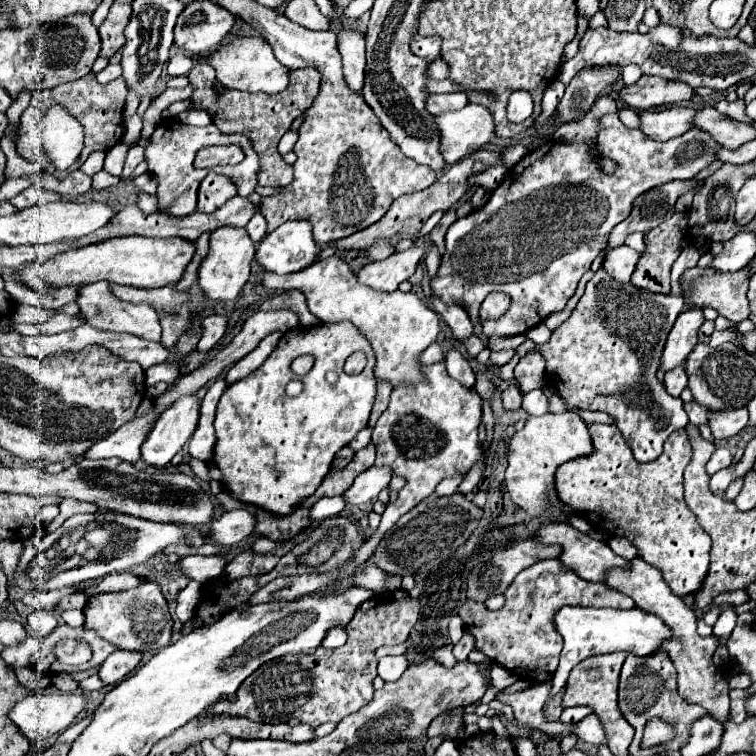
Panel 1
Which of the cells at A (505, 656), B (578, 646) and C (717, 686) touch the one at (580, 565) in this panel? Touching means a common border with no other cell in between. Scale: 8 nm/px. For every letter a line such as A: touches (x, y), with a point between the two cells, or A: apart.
A: touches (578, 574)
B: apart
C: touches (616, 568)

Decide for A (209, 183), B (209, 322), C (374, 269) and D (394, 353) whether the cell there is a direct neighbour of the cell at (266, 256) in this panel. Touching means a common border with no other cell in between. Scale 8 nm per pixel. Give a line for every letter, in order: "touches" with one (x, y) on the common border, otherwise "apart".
A: apart
B: apart
C: apart
D: touches (292, 272)

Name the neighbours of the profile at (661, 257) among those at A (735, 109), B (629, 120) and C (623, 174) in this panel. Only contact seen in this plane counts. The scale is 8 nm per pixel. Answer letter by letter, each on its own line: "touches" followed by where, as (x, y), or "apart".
A: apart
B: apart
C: apart

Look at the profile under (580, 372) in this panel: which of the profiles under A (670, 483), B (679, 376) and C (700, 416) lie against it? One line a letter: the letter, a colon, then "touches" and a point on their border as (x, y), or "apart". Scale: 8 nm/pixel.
A: touches (632, 452)
B: touches (668, 392)
C: touches (686, 412)

